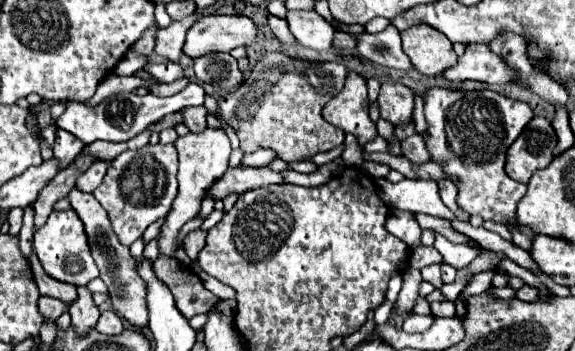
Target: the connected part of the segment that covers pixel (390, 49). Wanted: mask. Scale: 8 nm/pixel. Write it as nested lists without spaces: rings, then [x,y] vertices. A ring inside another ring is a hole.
[[[389,24],[383,32],[379,34],[359,34],[359,46],[357,50],[371,62],[387,66],[387,68],[397,68],[397,70],[409,70],[413,64],[409,64],[409,56],[403,54],[401,48],[401,34],[393,24]]]

